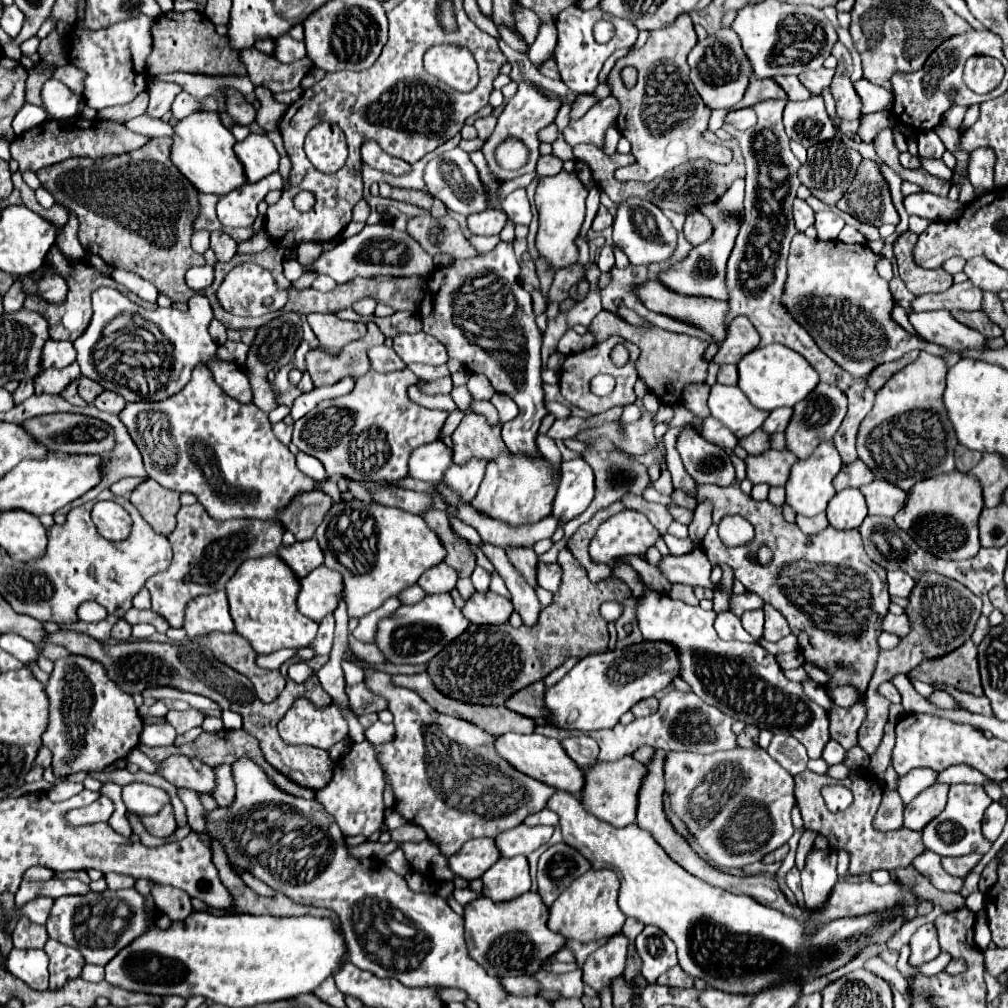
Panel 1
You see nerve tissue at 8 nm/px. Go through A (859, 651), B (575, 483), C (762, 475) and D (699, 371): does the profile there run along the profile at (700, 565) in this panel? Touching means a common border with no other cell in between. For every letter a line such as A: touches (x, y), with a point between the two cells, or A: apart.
A: touches (706, 556)
B: apart
C: apart
D: apart

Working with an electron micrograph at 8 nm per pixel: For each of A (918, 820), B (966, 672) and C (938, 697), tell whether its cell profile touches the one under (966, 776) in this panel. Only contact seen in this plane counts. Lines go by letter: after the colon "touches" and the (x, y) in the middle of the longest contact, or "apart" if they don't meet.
A: touches (942, 783)
B: apart
C: apart

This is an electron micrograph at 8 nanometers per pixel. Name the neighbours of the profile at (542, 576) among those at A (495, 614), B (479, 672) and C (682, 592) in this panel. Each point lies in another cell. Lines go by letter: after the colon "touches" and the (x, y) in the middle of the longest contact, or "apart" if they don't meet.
A: apart
B: touches (561, 576)
C: apart

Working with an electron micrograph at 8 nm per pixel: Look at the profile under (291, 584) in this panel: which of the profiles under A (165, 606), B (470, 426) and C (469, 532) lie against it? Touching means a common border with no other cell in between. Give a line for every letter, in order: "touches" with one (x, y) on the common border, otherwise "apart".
A: touches (245, 560)
B: apart
C: apart

